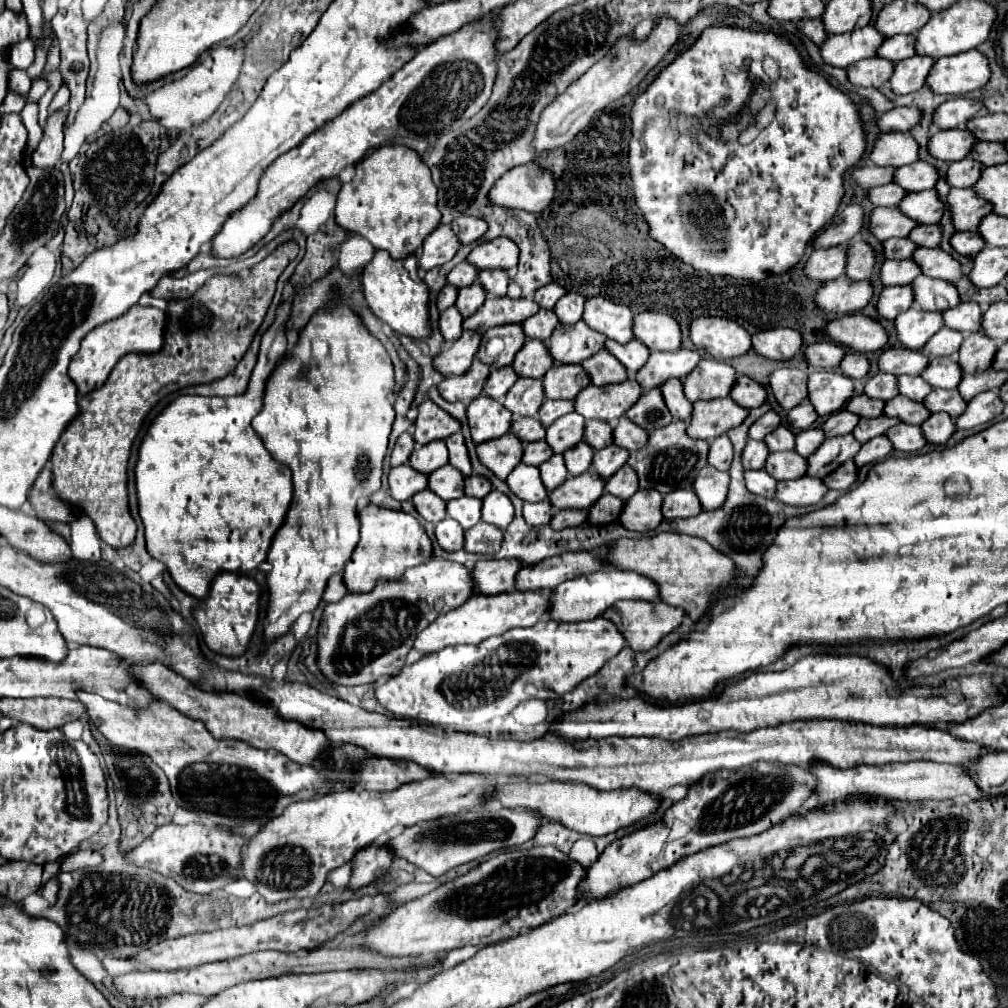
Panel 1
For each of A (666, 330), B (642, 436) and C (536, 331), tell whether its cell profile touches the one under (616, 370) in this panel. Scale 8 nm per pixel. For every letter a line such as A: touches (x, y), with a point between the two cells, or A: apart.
A: apart
B: apart
C: apart

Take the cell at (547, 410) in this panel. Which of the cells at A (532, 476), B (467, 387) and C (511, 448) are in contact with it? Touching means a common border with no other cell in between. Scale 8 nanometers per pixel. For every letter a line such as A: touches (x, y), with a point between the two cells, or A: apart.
A: apart
B: apart
C: apart

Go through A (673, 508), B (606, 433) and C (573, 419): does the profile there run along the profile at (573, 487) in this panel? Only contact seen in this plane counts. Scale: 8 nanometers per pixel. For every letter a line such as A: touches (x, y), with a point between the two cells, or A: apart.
A: apart
B: apart
C: apart

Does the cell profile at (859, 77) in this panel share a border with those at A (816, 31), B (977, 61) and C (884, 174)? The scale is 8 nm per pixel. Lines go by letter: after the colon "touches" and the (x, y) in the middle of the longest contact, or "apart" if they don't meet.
A: apart
B: apart
C: apart

